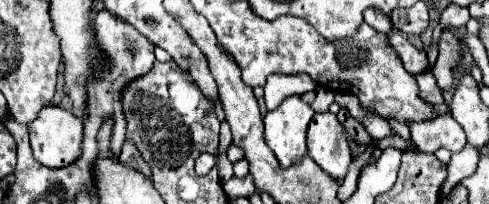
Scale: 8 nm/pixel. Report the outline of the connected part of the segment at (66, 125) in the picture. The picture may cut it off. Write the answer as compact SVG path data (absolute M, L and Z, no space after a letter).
M58 106L42 108L38 118L28 126L28 130L30 130L30 142L32 142L34 158L42 166L64 168L68 164L76 162L82 154L82 120L64 108L58 108Z

